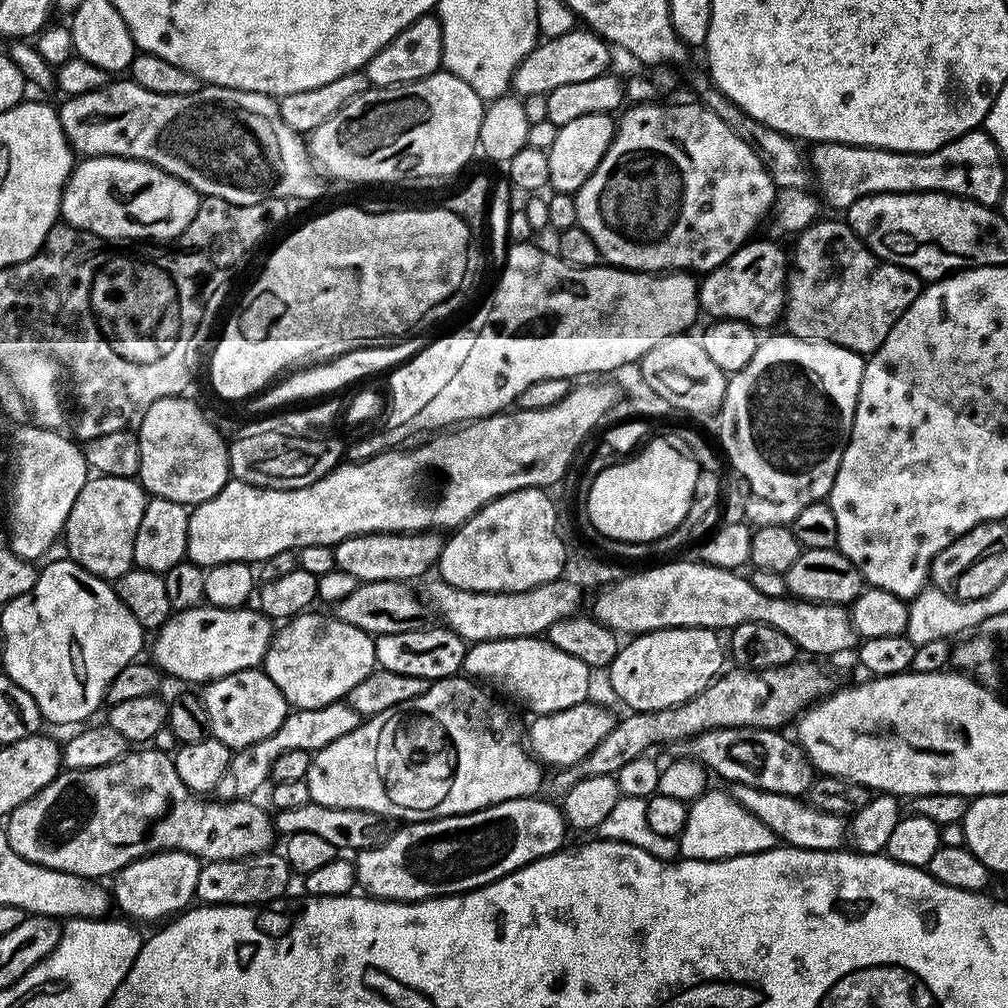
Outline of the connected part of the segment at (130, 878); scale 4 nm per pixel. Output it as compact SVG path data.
M172 846L165 851L153 852L150 856L143 856L141 860L135 860L126 866L122 866L122 870L116 873L111 881L112 886L110 885L111 899L116 908L117 906L120 907L121 912L119 913L129 921L137 922L136 920L141 920L144 924L153 923L152 925L179 916L198 896L202 860L201 857L198 858L196 855L195 851Z

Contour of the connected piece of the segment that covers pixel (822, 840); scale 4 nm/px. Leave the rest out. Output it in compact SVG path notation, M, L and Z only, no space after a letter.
M748 782L736 785L733 790L730 790L730 795L746 810L751 812L754 817L763 822L767 831L771 833L773 831L789 847L823 852L837 851L843 840L845 843L848 834L847 821L841 816L819 811L809 806L799 797L763 791L755 788Z

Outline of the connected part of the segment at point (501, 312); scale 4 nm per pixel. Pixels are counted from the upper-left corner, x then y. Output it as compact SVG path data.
M532 242L511 245L500 280L494 284L500 296L496 296L492 320L480 332L468 364L452 380L452 412L460 422L482 420L511 409L519 401L522 390L534 386L534 382L550 378L568 380L572 376L584 378L587 372L612 372L623 364L635 365L662 338L687 333L696 315L701 315L698 280L687 271L653 274L629 272L627 268L615 266L575 268L551 251L543 252L534 245Z

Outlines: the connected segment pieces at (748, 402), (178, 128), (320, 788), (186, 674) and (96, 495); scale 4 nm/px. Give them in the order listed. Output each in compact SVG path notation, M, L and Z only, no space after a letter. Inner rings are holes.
M781 334L763 337L747 366L741 372L731 373L718 413L719 447L722 452L724 447L726 460L728 455L729 462L752 491L753 500L745 502L744 512L753 525L791 525L806 506L821 503L831 492L852 433L865 363L861 353L846 350L846 346Z
M116 78L103 84L98 90L90 90L88 94L67 97L63 102L65 104L59 105L58 108L62 130L66 134L68 145L71 146L73 153L79 154L81 157L121 156L127 160L141 160L147 164L152 164L155 168L160 168L164 172L169 172L172 176L177 176L179 180L196 189L201 197L217 196L226 202L234 202L235 204L253 204L254 202L262 202L266 198L288 200L293 198L292 196L297 196L300 200L312 200L324 192L323 182L325 183L325 181L321 179L314 167L314 161L308 152L305 137L299 132L290 130L290 126L286 126L286 122L282 122L279 103L266 94L215 86L202 86L194 94L154 94L154 90L142 90L142 86L138 86L130 78Z
M462 674L431 681L427 690L418 698L390 706L390 710L382 710L382 714L378 714L380 720L375 720L373 716L367 717L350 733L338 738L337 741L330 742L324 748L316 750L308 772L303 778L308 783L312 803L318 806L334 806L342 810L372 809L377 818L389 816L392 820L400 820L396 822L419 822L421 820L441 820L444 816L461 816L467 812L477 812L483 808L489 808L498 802L537 795L543 785L544 772L541 765L529 754L524 741L526 732L523 725L520 726L519 722L512 718L502 705L494 704L483 690L486 691L471 677Z
M201 606L173 612L168 617L167 622L155 633L156 641L153 644L151 641L150 652L152 648L153 656L151 659L165 677L177 676L180 680L209 682L234 674L236 671L246 671L248 668L259 669L264 663L264 655L268 652L268 647L272 644L273 635L273 621L255 607L214 608Z
M93 475L82 486L78 498L74 498L74 506L64 523L62 544L68 547L67 559L90 570L90 574L109 582L115 582L122 574L129 572L134 567L132 563L134 537L138 535L138 525L142 522L142 514L146 510L149 499L149 493L145 492L139 479L131 476L118 478L117 476Z

